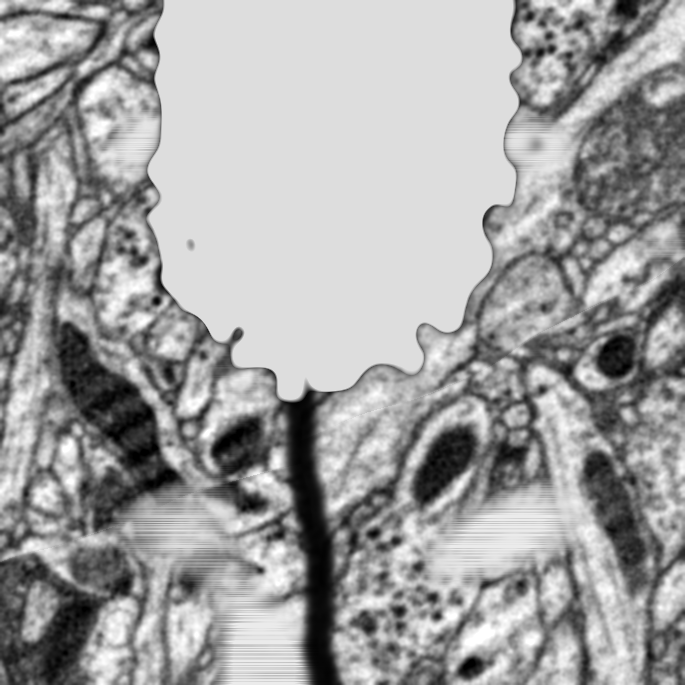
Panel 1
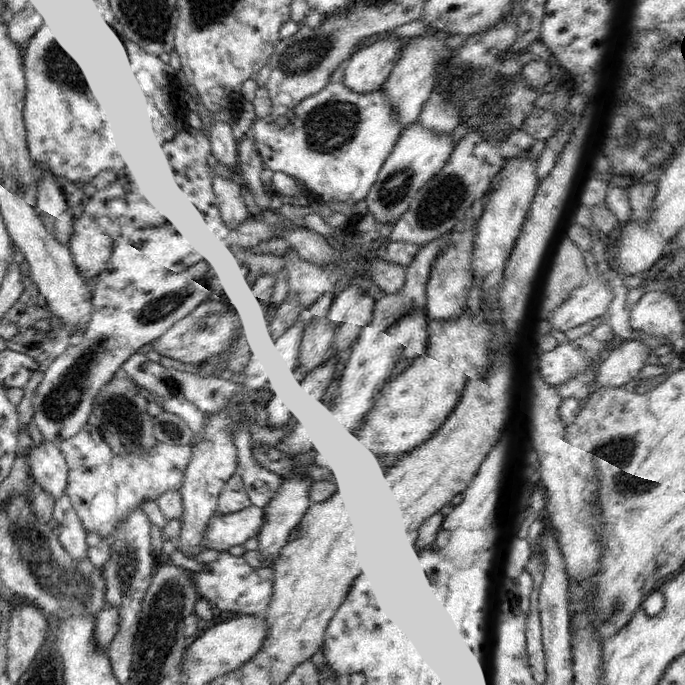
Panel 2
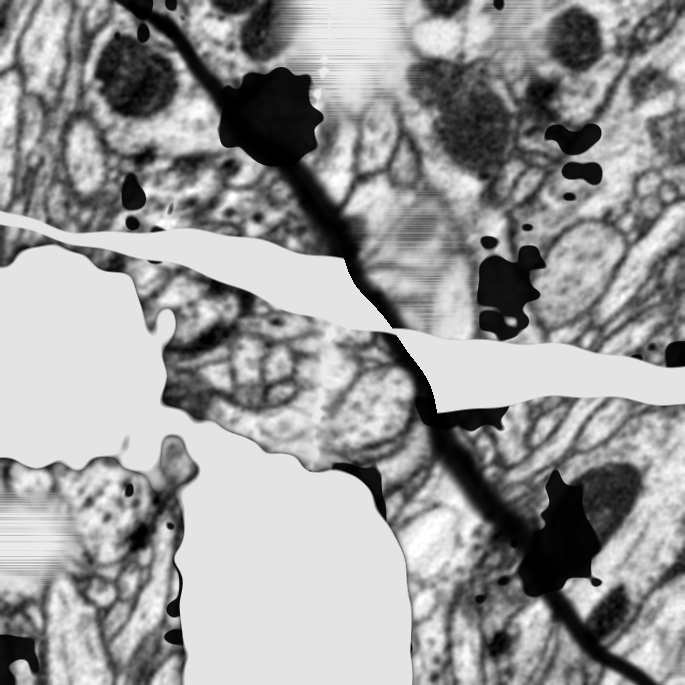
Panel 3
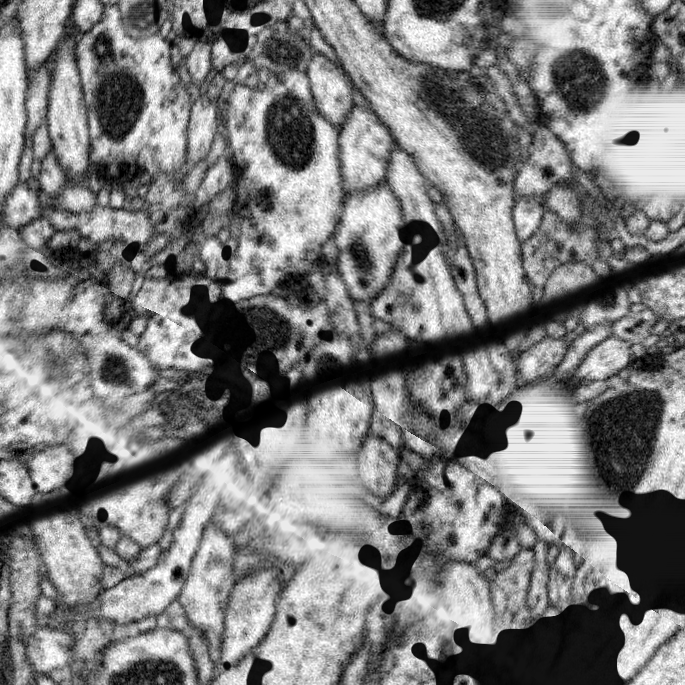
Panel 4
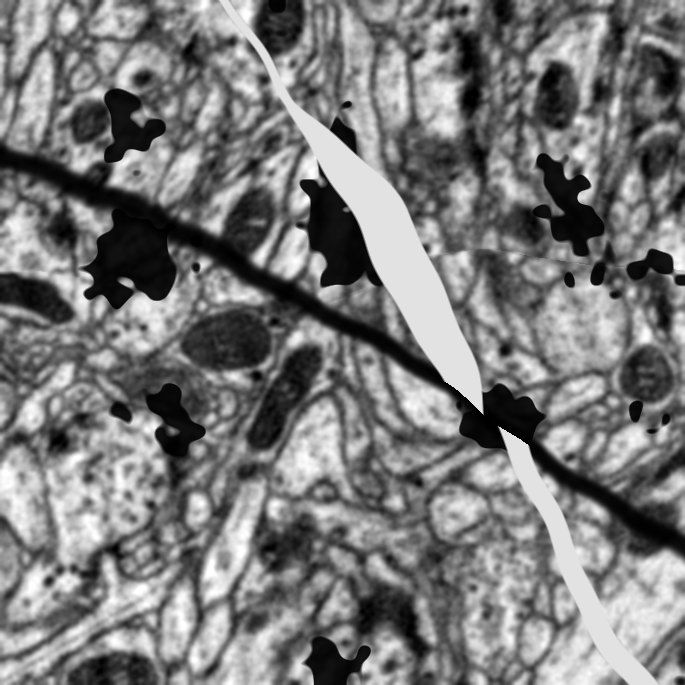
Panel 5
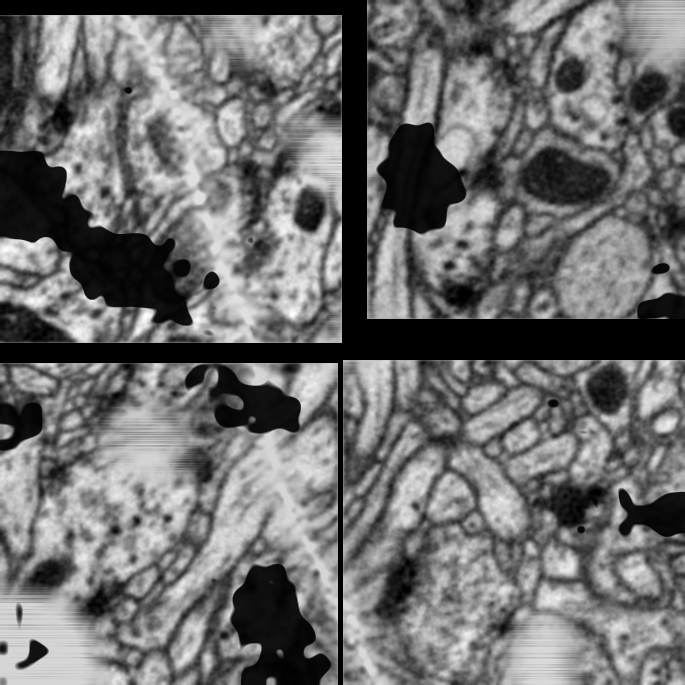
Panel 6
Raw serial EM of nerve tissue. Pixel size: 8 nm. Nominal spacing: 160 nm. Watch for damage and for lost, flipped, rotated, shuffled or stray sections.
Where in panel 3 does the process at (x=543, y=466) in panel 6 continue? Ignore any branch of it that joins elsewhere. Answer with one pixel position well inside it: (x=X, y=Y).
(x=614, y=413)

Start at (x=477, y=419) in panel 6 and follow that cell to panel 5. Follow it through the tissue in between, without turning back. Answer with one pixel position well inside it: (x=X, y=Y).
(x=577, y=393)

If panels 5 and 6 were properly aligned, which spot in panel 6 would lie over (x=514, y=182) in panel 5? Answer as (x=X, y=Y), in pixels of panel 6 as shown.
(x=548, y=135)

